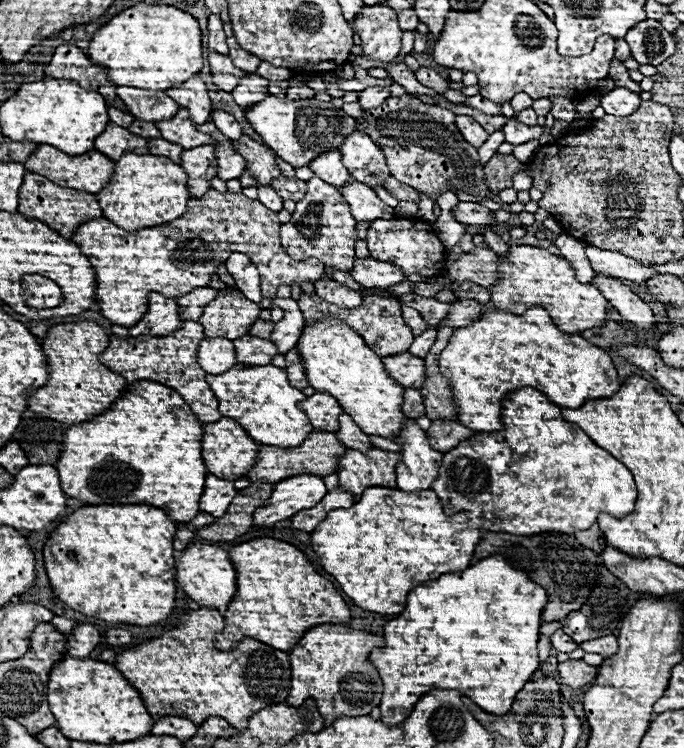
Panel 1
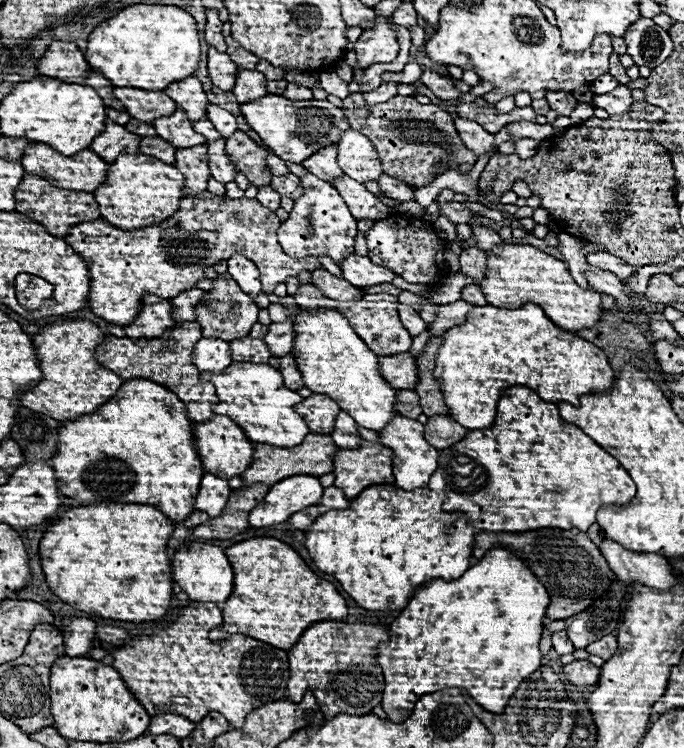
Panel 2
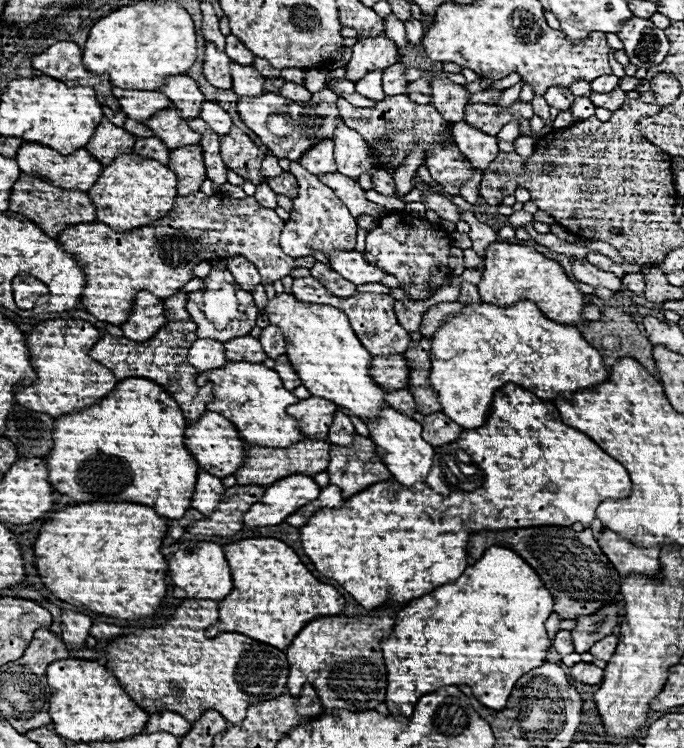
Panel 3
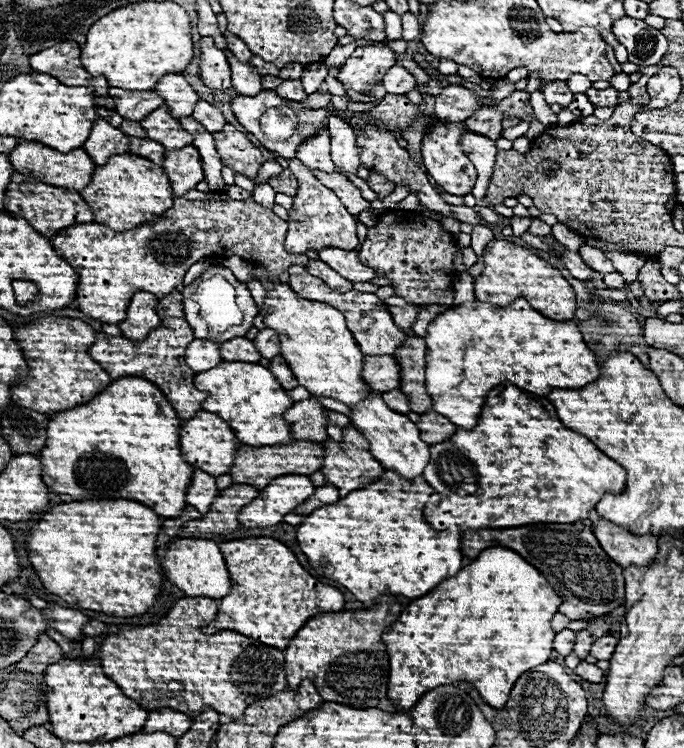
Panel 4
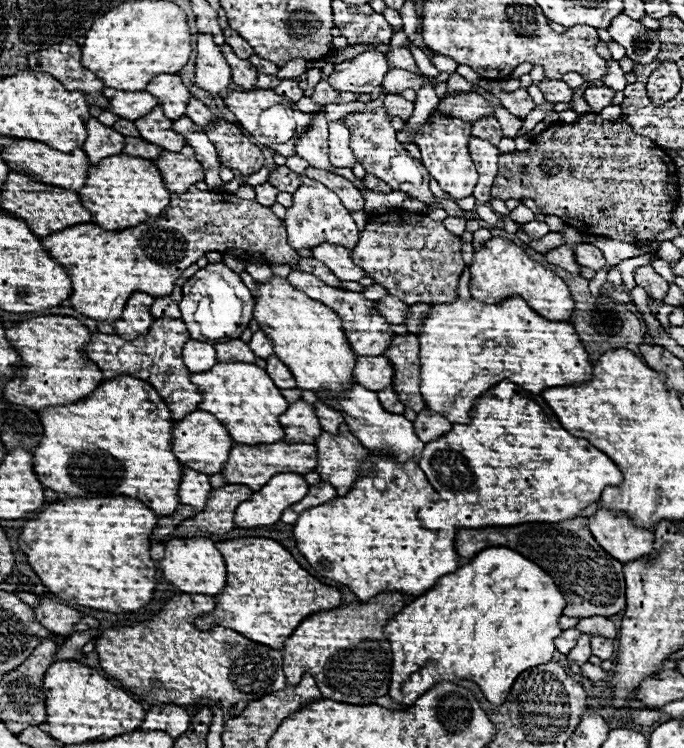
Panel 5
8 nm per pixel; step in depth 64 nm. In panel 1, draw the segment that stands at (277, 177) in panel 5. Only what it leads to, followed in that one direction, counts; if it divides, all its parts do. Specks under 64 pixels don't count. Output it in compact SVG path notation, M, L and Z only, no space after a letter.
M280 176L280 178L276 178L276 182L272 182L272 188L284 200L294 200L294 202L300 202L300 198L304 198L304 194L306 194L306 182L298 180L298 178Z

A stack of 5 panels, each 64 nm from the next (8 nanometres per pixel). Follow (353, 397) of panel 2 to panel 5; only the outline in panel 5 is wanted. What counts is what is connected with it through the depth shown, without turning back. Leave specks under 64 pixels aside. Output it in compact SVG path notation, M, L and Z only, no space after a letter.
M274 276L260 284L254 320L272 338L276 356L290 368L298 388L344 396L356 384L352 372L358 354L348 344L340 316L322 302L296 292L286 278Z

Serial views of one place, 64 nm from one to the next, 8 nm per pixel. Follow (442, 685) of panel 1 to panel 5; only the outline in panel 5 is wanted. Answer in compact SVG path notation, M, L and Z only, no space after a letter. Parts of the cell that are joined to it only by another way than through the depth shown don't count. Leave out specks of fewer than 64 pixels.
M500 546L482 550L470 564L440 578L432 590L418 596L384 628L384 636L392 646L390 698L402 706L412 706L432 686L466 678L480 686L490 704L504 704L512 682L524 670L546 664L552 658L556 650L554 638L562 634L558 628L558 616L564 606L564 596L540 566L528 562L514 550L504 550Z

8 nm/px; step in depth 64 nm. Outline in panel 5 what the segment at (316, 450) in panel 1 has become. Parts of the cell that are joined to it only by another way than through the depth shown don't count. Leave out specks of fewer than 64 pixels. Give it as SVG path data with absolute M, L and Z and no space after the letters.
M276 442L276 444L236 444L230 450L228 464L224 466L222 474L228 484L244 484L258 492L272 476L282 474L282 472L294 472L294 474L308 474L318 466L318 452L314 444L286 444L286 442Z

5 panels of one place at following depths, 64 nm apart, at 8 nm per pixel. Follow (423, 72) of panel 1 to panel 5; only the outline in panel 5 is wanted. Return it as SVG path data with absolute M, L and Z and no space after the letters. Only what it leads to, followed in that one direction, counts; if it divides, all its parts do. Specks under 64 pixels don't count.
M470 92L470 94L450 94L442 98L438 104L438 112L448 114L448 118L472 122L486 114L492 114L492 108L480 94Z

